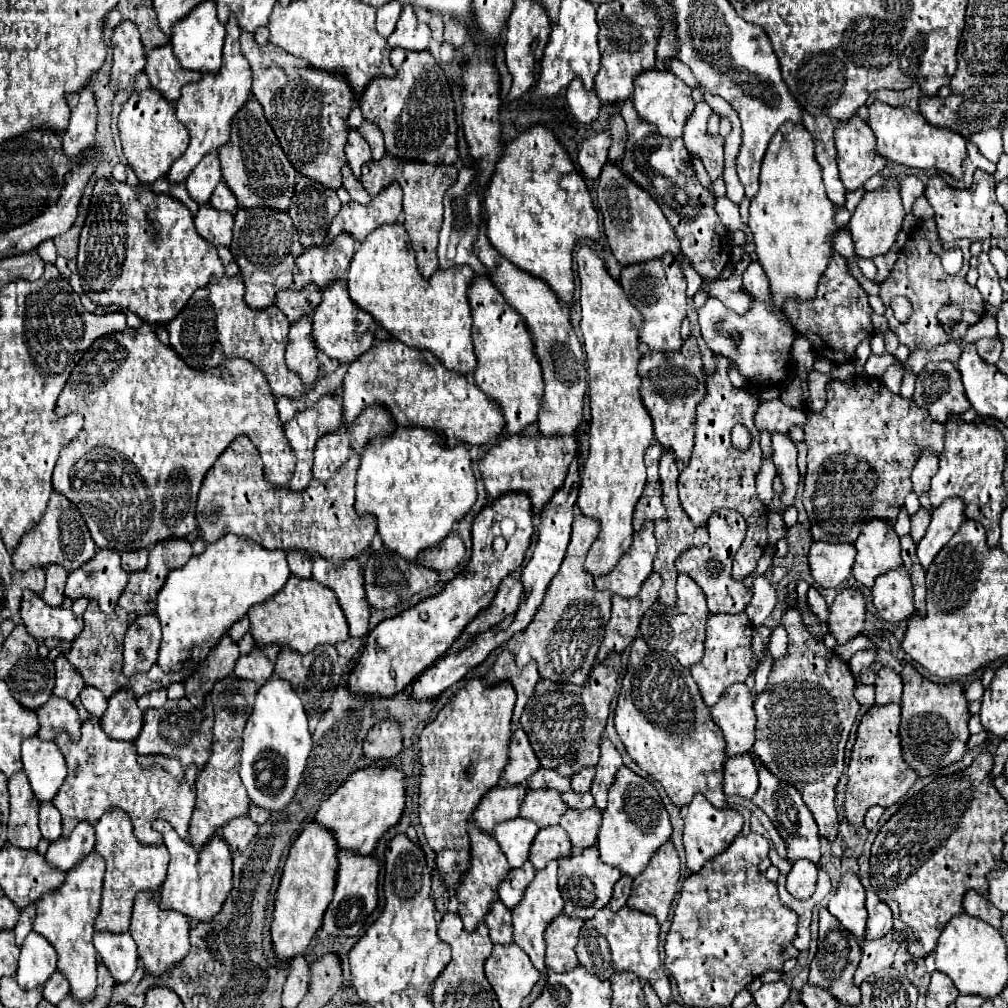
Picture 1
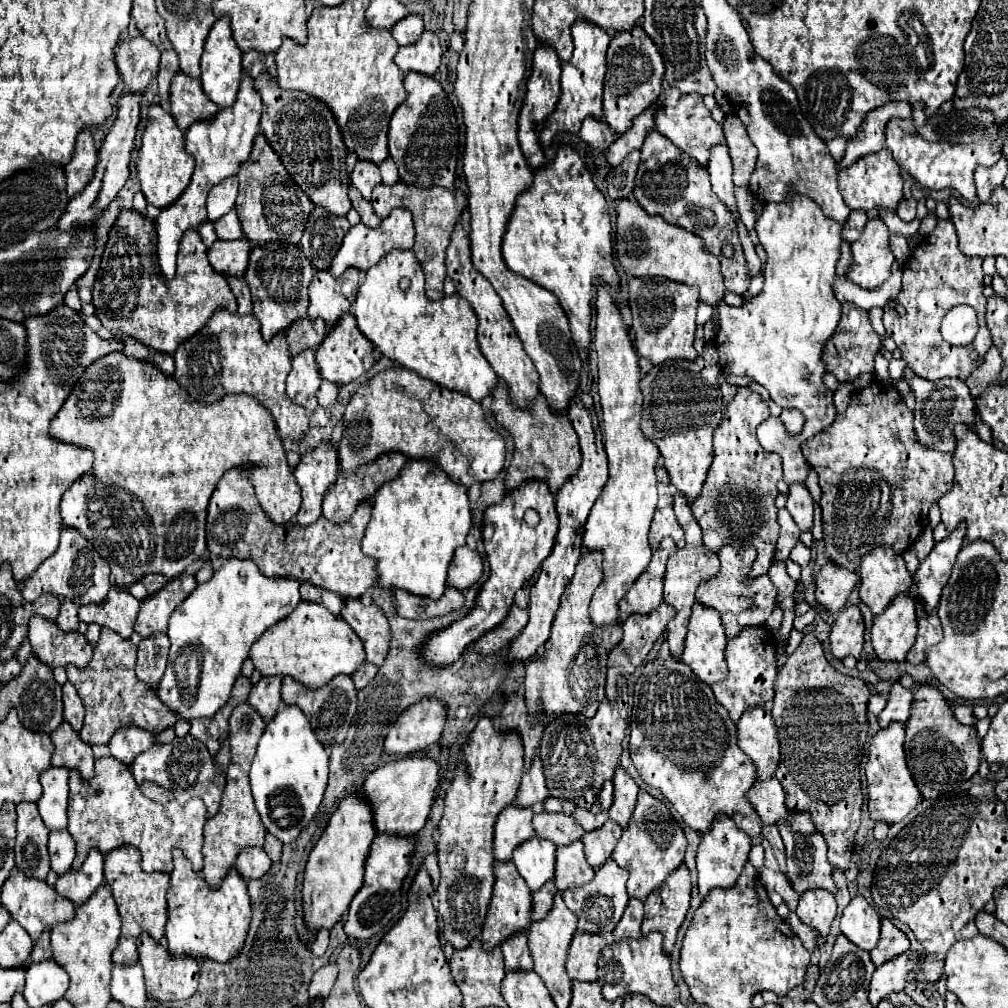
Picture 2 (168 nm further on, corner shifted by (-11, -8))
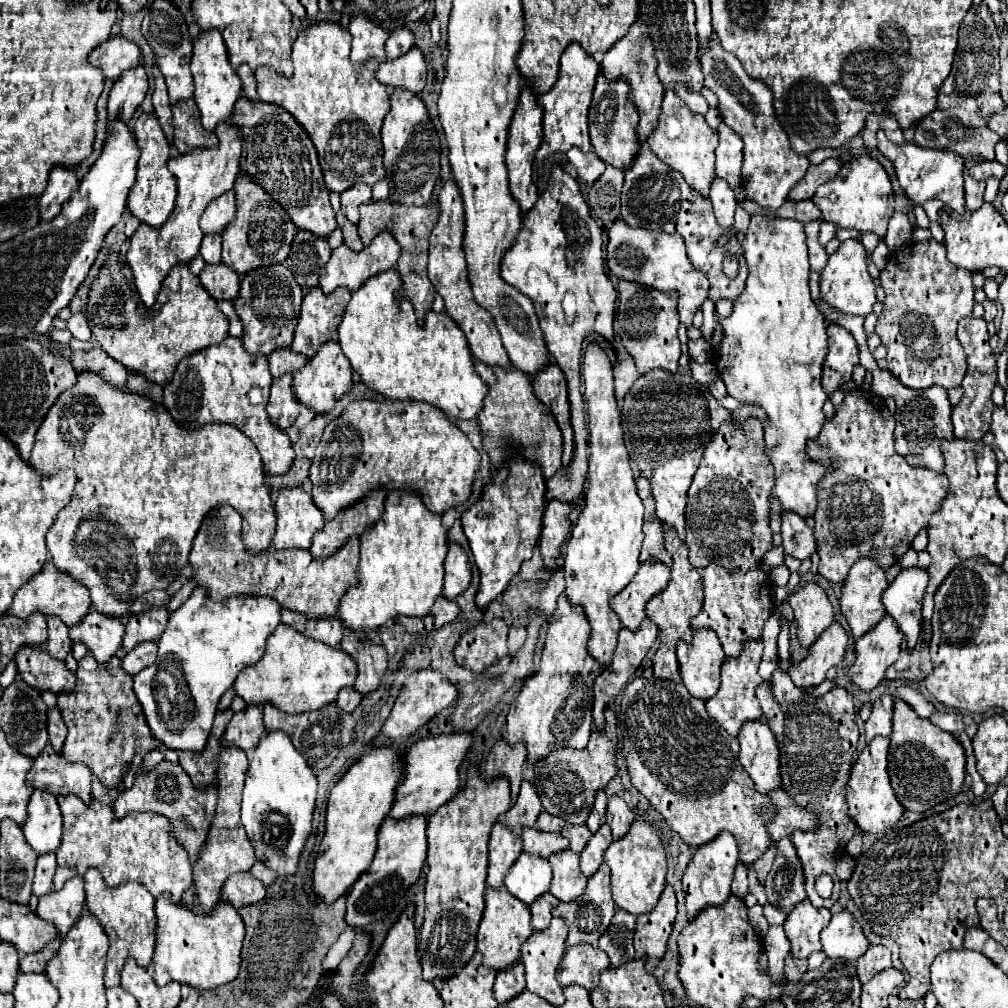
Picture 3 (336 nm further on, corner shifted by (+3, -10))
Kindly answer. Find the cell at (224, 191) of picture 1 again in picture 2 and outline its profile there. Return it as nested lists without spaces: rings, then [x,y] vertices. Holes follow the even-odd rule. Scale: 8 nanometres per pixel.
[[[234,209],[226,217],[218,219],[214,223],[214,229],[216,229],[216,237],[220,241],[236,241],[242,237],[242,227],[240,227],[240,221],[238,221],[238,215]]]

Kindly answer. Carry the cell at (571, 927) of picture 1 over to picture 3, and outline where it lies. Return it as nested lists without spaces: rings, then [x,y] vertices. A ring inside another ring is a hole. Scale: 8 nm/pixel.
[[[578,943],[566,949],[556,977],[562,987],[580,985],[586,989],[594,989],[598,985],[598,971],[606,969],[608,965],[610,959],[604,951],[586,943]]]

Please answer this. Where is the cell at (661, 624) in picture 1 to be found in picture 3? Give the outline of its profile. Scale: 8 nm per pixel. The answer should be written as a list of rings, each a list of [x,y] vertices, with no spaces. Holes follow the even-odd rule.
[[[694,631],[692,643],[684,643],[680,639],[676,655],[680,663],[682,683],[688,693],[698,699],[710,699],[712,695],[716,695],[724,651],[714,631]]]

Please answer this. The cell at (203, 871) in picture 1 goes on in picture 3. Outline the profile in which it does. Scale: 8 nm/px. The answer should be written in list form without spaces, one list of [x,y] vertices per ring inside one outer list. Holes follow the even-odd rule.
[[[160,895],[154,905],[156,911],[156,951],[154,981],[166,985],[170,981],[186,983],[198,989],[214,989],[230,983],[240,969],[240,949],[244,939],[244,921],[230,903],[216,903],[212,913],[200,913],[196,907],[172,903],[168,895]]]

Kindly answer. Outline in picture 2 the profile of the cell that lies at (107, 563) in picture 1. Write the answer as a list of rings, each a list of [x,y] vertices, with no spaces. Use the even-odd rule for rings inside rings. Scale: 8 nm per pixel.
[[[110,589],[102,605],[84,605],[78,611],[80,621],[98,623],[100,627],[116,631],[120,637],[130,639],[134,631],[134,621],[140,609],[140,601],[134,599],[126,589]]]

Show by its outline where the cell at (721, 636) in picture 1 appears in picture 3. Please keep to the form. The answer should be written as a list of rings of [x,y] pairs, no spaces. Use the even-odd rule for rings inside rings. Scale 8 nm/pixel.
[[[752,639],[752,643],[748,643],[748,647],[744,647],[744,651],[738,657],[732,657],[732,659],[726,657],[724,663],[722,663],[720,689],[712,699],[706,701],[708,715],[734,737],[738,735],[740,725],[744,721],[752,721],[752,719],[758,719],[762,715],[760,703],[756,699],[756,693],[754,693],[754,689],[762,683],[762,677],[758,675],[758,663],[760,663],[760,657],[762,657],[762,649],[764,649],[762,641]]]

